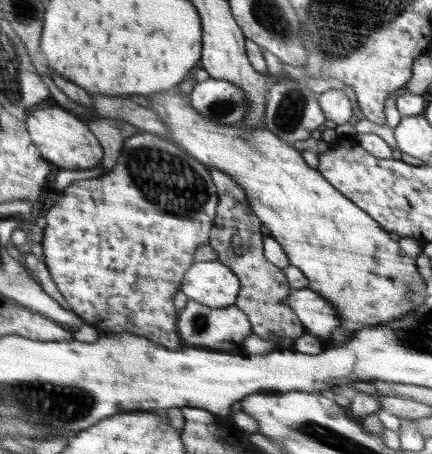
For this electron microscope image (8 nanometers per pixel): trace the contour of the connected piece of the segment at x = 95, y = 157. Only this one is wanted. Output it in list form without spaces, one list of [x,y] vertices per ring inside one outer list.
[[[60,106],[34,111],[25,124],[31,134],[32,142],[41,150],[45,159],[52,161],[53,165],[57,165],[61,170],[92,169],[104,159],[102,145],[97,143],[96,134],[87,129],[87,125],[81,123],[77,117],[73,117],[71,112],[67,113]]]

